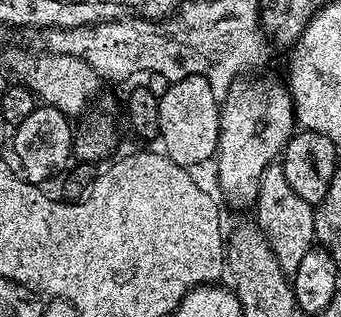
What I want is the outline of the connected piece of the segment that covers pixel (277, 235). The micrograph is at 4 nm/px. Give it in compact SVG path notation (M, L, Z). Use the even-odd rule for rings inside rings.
M274 164L266 168L259 182L256 210L255 221L265 233L267 244L271 244L271 252L275 252L279 260L279 268L283 268L286 276L291 276L299 268L303 256L307 256L307 252L315 246L314 206L307 204L307 200L303 200L303 196L299 196L295 188L291 188L281 165Z

